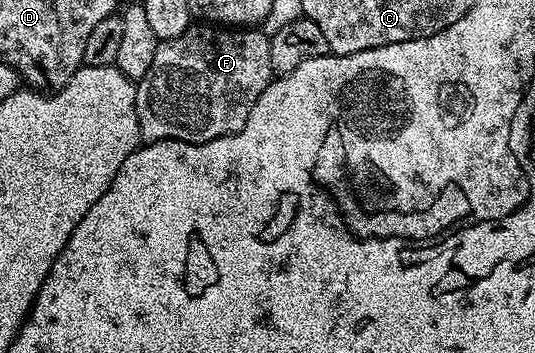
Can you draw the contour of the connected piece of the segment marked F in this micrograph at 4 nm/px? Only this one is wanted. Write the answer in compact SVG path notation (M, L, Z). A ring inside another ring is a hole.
M194 23L189 29L171 41L159 41L156 47L156 55L152 58L152 67L148 67L148 75L144 75L137 82L136 91L136 119L140 123L143 142L152 141L191 141L192 143L204 143L217 137L223 137L229 133L240 131L244 123L248 123L248 115L252 107L256 107L256 99L260 99L263 91L270 86L275 76L272 67L272 55L270 54L270 38L258 27L219 27L214 23Z

